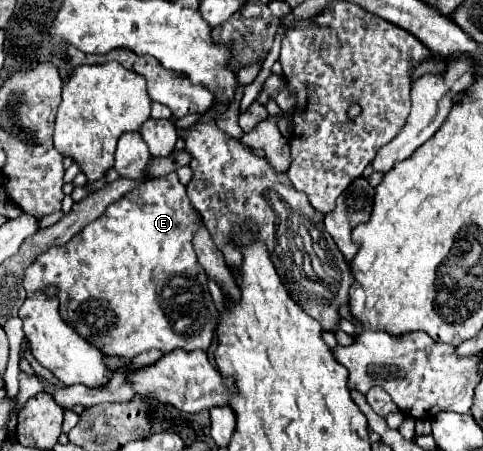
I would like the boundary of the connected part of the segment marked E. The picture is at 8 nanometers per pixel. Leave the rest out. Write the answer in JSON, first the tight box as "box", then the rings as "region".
{"box":[24,172,220,360],"region":[[[176,172],[168,174],[168,176],[160,176],[160,178],[150,178],[148,182],[144,182],[142,186],[134,188],[132,192],[124,194],[118,202],[114,202],[112,206],[106,208],[106,212],[96,218],[94,222],[90,222],[82,232],[78,232],[70,242],[62,244],[62,246],[52,246],[50,250],[46,250],[44,254],[40,254],[34,264],[30,268],[26,268],[26,274],[24,274],[24,288],[26,288],[26,294],[34,294],[34,292],[44,292],[48,288],[56,288],[58,290],[58,300],[60,300],[60,316],[62,320],[66,320],[68,326],[72,326],[84,340],[88,340],[90,344],[98,346],[104,354],[108,356],[118,356],[118,358],[124,358],[124,360],[130,360],[142,352],[148,352],[148,350],[160,350],[162,354],[170,354],[172,350],[176,348],[182,348],[182,350],[208,350],[210,344],[212,344],[212,338],[214,338],[214,332],[218,328],[218,322],[220,322],[220,314],[216,310],[216,306],[212,304],[212,298],[210,298],[210,292],[208,292],[208,280],[206,280],[206,274],[202,270],[202,266],[198,264],[198,258],[194,254],[194,244],[192,244],[192,238],[194,234],[198,232],[202,224],[202,216],[194,210],[188,194],[186,194],[186,186],[178,180]]]}

